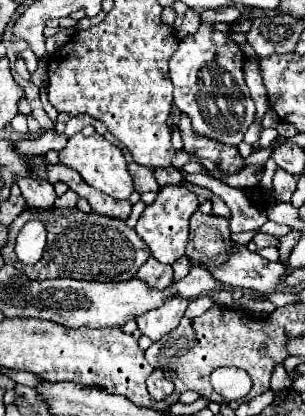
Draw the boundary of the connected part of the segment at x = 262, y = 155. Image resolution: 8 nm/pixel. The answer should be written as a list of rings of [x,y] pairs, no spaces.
[[[271,144],[265,149],[261,149],[253,152],[247,158],[245,158],[245,165],[256,164],[256,165],[265,165],[266,161],[271,155],[274,145]]]

